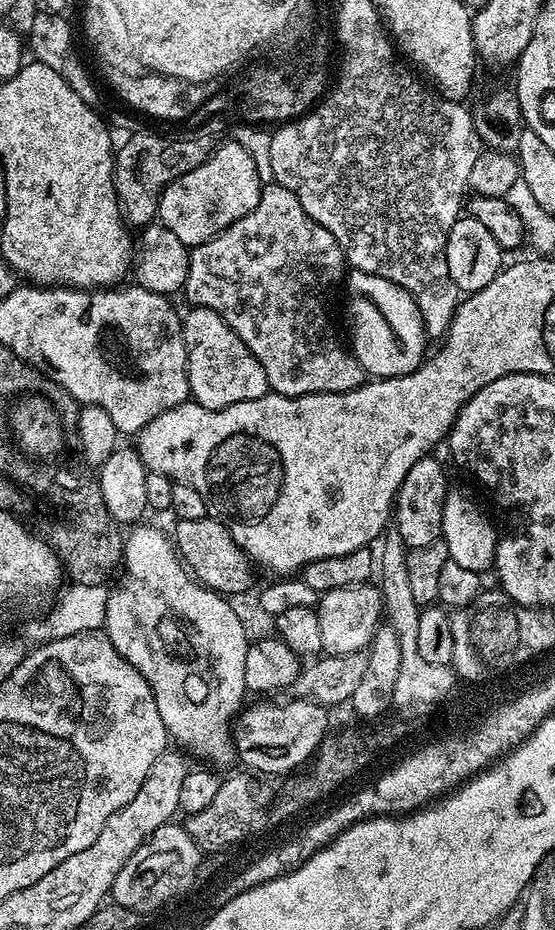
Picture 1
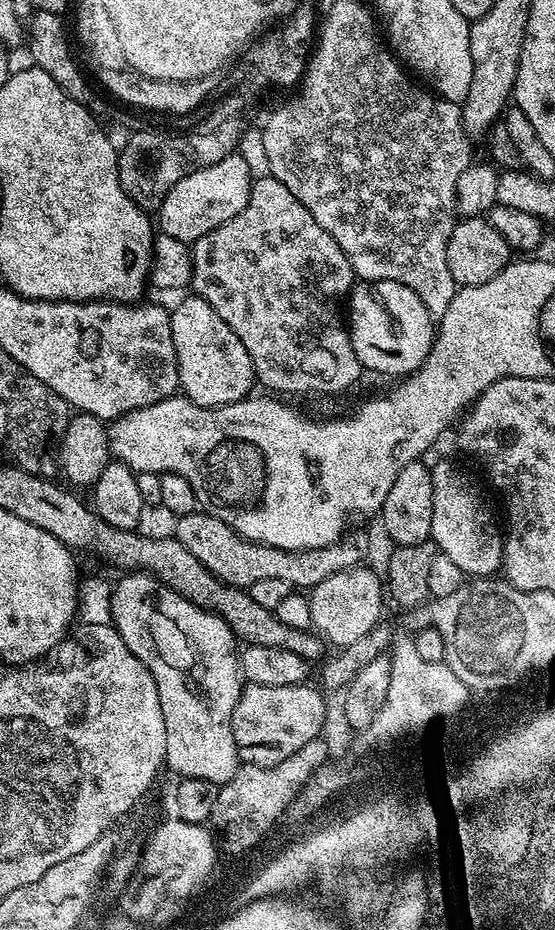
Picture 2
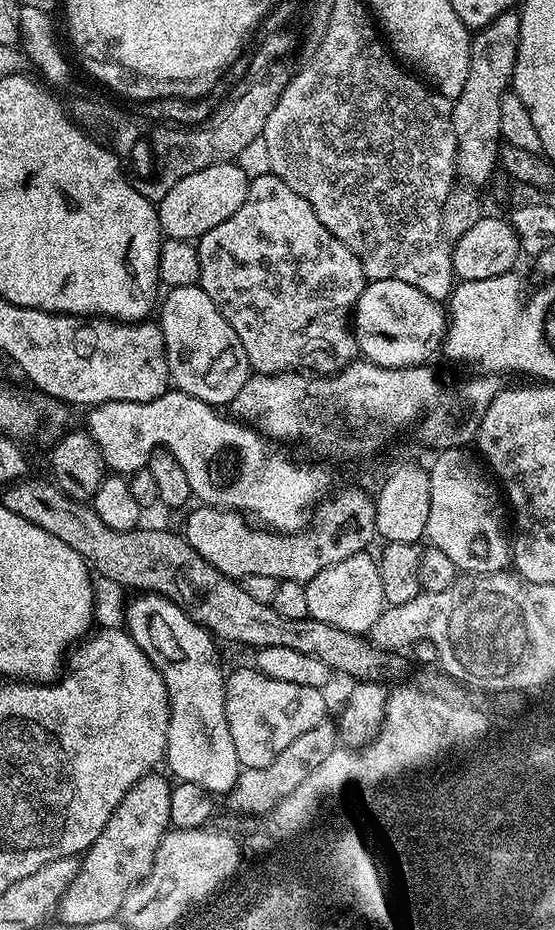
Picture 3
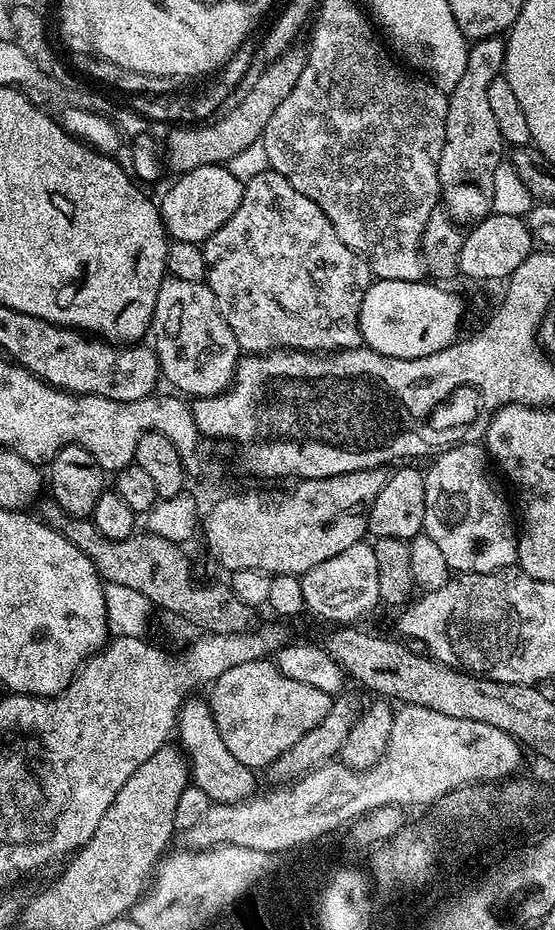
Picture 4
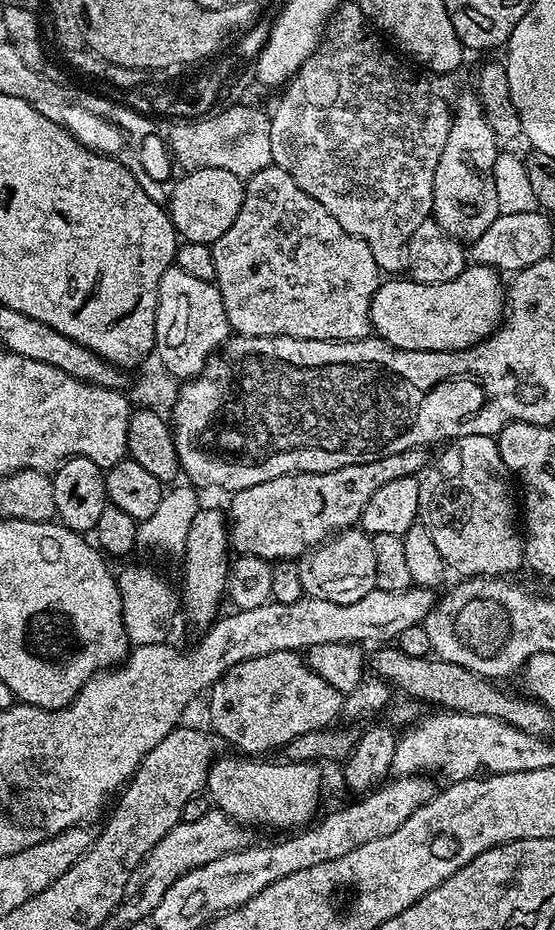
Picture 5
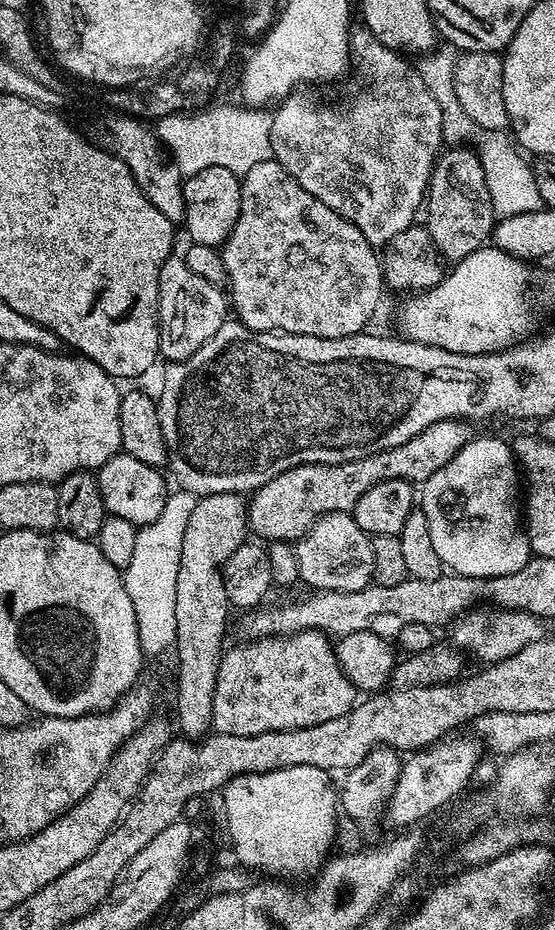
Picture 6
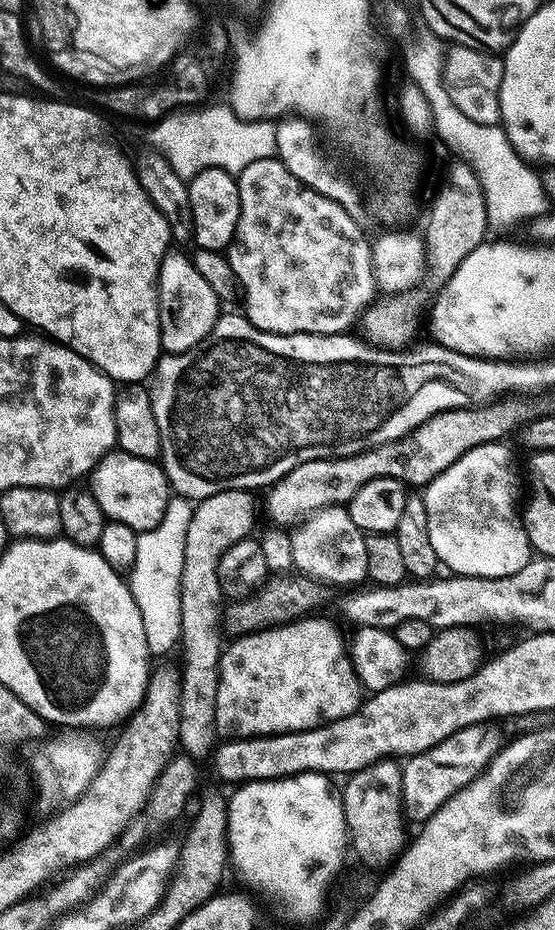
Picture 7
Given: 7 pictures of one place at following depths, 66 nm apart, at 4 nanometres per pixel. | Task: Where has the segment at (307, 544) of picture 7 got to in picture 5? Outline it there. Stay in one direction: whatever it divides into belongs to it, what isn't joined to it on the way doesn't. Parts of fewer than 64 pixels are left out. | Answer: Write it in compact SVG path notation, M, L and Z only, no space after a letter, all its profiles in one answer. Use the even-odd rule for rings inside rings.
M356 526L337 532L335 536L313 548L306 558L299 561L298 567L305 597L314 600L353 604L366 598L366 594L370 594L376 587L372 536Z

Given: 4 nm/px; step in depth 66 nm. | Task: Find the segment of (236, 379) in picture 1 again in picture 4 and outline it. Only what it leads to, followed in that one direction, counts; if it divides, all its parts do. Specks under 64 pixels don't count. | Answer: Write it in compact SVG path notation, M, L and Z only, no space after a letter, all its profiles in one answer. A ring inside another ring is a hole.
M165 275L158 290L158 302L154 306L150 336L151 339L156 339L154 351L160 363L161 377L165 381L169 380L177 388L173 389L185 397L217 396L232 383L232 378L236 375L236 365L242 359L242 349L238 346L230 326L226 326L226 318L222 318L218 302L214 302L214 294L204 282L182 282L182 278Z

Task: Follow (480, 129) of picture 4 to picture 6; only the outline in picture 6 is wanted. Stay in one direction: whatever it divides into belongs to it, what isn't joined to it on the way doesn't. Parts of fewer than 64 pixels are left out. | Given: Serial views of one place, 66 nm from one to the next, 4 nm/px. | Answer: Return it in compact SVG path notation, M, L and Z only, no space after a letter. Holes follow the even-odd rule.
M452 146L447 150L439 153L432 177L428 180L426 227L437 253L445 261L459 262L489 243L494 217L490 190L486 190L486 178L482 174L482 162L475 151L468 146Z

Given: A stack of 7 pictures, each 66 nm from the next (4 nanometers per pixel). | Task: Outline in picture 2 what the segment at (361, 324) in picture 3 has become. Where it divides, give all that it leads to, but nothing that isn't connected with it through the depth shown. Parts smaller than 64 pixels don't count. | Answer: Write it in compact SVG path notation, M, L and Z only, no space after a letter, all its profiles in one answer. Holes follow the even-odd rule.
M376 278L360 283L353 287L346 300L346 327L361 369L396 376L392 378L412 375L432 349L434 318L422 306L422 298L398 282Z

